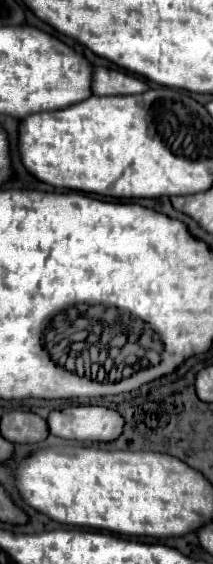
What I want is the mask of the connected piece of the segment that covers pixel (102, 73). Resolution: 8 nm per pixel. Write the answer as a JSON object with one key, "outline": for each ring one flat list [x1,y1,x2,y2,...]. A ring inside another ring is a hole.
{"outline":[[106,67,94,69,94,81,92,81,94,95,132,95,132,93,144,93,148,89,150,89,148,83,132,73]]}

